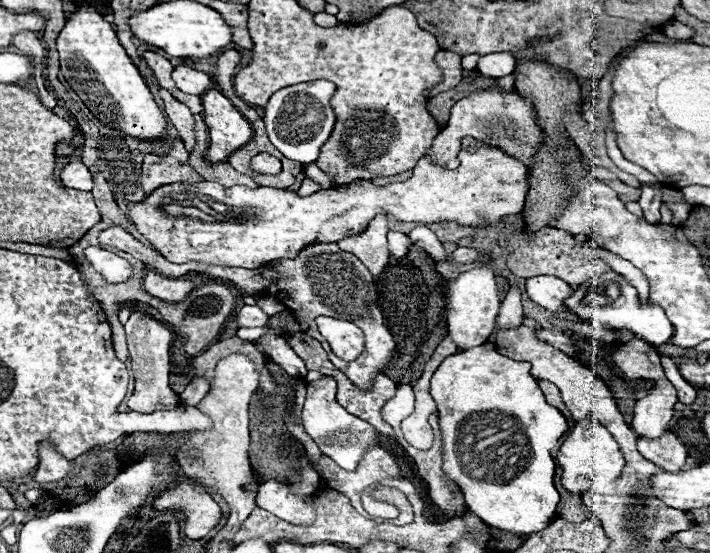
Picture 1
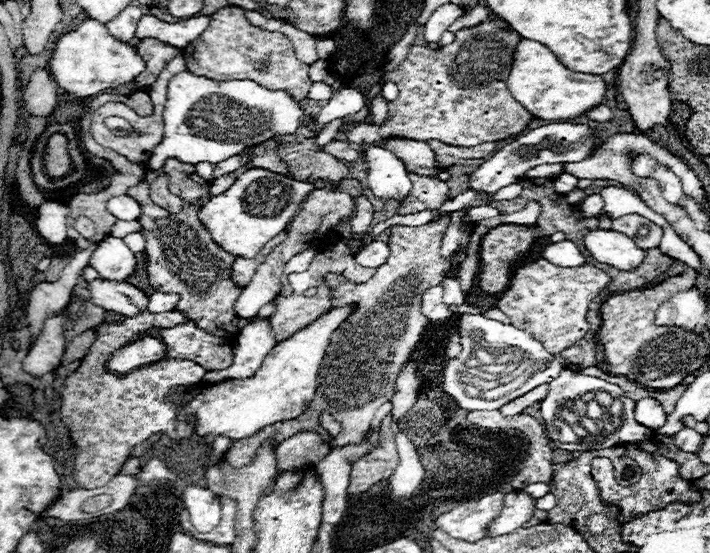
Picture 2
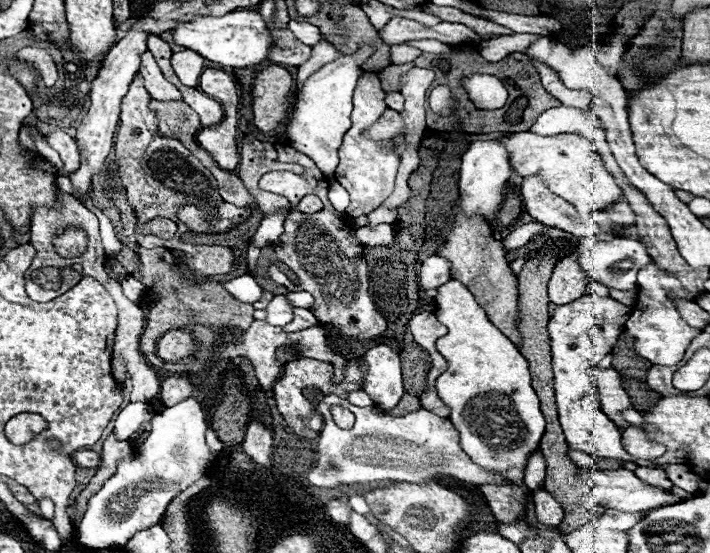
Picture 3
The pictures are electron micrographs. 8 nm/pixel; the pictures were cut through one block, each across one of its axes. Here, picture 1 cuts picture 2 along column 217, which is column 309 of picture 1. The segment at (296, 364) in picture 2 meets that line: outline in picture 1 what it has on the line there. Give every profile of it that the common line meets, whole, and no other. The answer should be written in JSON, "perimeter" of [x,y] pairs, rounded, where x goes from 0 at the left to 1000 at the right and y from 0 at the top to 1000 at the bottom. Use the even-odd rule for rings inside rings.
{"perimeter":[[[470,684],[437,691],[431,698],[431,727],[428,727],[428,741],[425,741],[425,763],[428,763],[428,778],[448,803],[454,821],[468,828],[485,850],[501,850],[510,825],[515,821],[515,814],[530,807],[532,788],[535,788],[527,770],[521,770],[521,767],[515,767],[515,759],[501,756],[499,749],[487,745],[473,727],[473,687]]]}

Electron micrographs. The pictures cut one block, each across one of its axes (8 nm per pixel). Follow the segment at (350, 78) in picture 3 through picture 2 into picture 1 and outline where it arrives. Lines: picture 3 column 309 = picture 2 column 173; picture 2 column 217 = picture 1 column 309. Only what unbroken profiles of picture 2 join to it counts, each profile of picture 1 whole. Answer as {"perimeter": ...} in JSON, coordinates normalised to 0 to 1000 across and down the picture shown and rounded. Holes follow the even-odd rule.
{"perimeter":[[[439,145],[439,148],[425,148],[417,156],[397,159],[383,170],[377,188],[372,192],[372,224],[380,257],[403,286],[425,297],[439,297],[448,289],[451,268],[465,250],[473,224],[473,206],[465,192],[465,177],[470,174],[470,166],[473,166],[470,148]]]}

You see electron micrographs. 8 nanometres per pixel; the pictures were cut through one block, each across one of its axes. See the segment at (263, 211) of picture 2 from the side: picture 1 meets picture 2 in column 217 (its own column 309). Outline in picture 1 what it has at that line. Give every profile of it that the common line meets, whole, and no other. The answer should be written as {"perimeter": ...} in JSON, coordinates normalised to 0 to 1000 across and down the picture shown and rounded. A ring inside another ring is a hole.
{"perimeter":[[[651,250],[648,275],[645,275],[645,293],[648,300],[642,307],[631,307],[628,300],[611,297],[603,282],[592,286],[580,322],[572,329],[561,333],[546,333],[546,336],[527,336],[524,329],[513,325],[510,333],[501,333],[496,340],[462,340],[442,347],[439,354],[423,358],[417,347],[403,347],[392,340],[375,340],[363,336],[358,344],[346,336],[330,336],[330,340],[315,340],[304,329],[279,329],[279,333],[265,333],[265,329],[248,329],[248,333],[234,333],[217,344],[203,365],[183,369],[183,398],[194,412],[194,420],[214,438],[214,445],[239,474],[245,477],[259,477],[259,474],[287,474],[287,477],[301,477],[301,481],[330,481],[330,485],[369,485],[383,470],[392,467],[408,467],[420,463],[425,448],[442,438],[476,438],[487,427],[487,420],[504,423],[510,420],[521,394],[530,387],[552,387],[563,401],[623,401],[623,398],[637,398],[651,409],[685,409],[699,401],[707,391],[718,387],[732,387],[738,376],[738,358],[744,351],[744,304],[721,286],[718,278],[707,275],[704,268],[696,268],[690,260],[679,260],[668,250]],[[285,344],[299,344],[299,362],[310,369],[327,369],[332,373],[332,401],[304,401],[293,405],[279,394],[262,394],[262,391],[237,391],[231,383],[231,358],[239,351],[285,351]]]}

